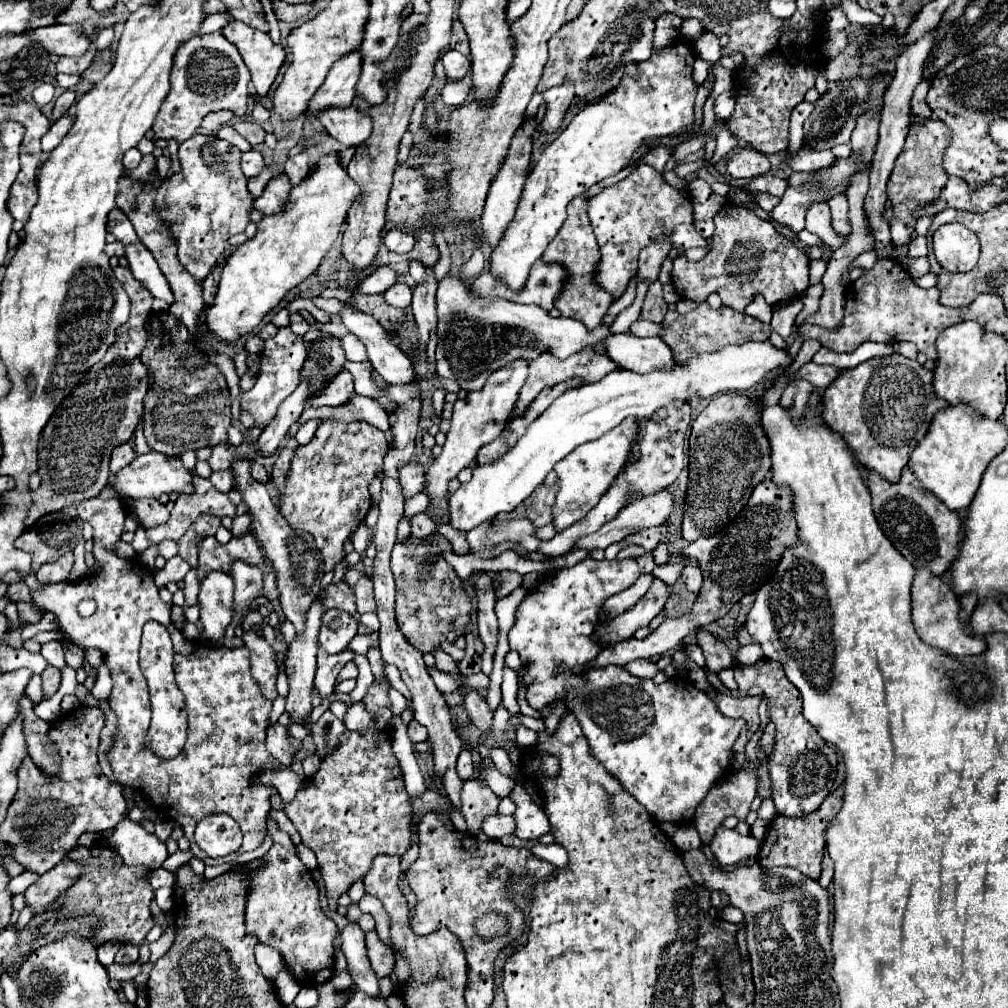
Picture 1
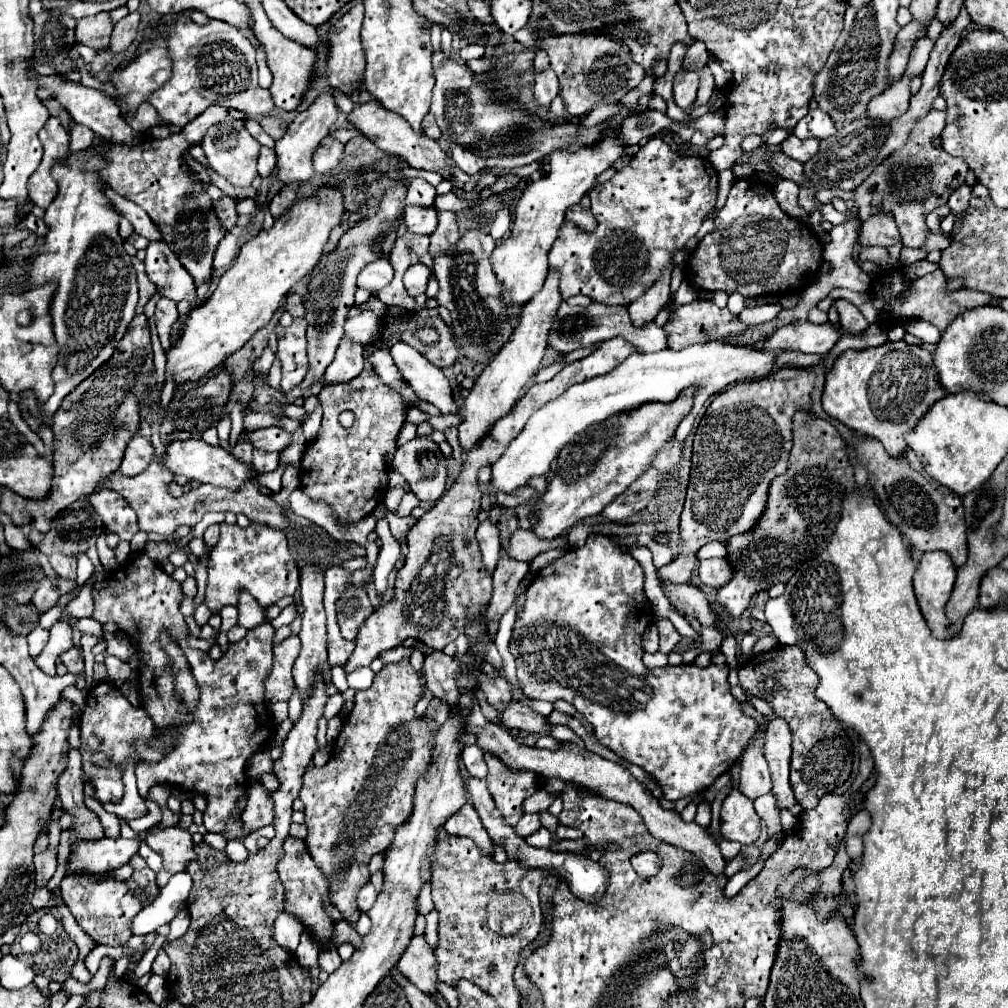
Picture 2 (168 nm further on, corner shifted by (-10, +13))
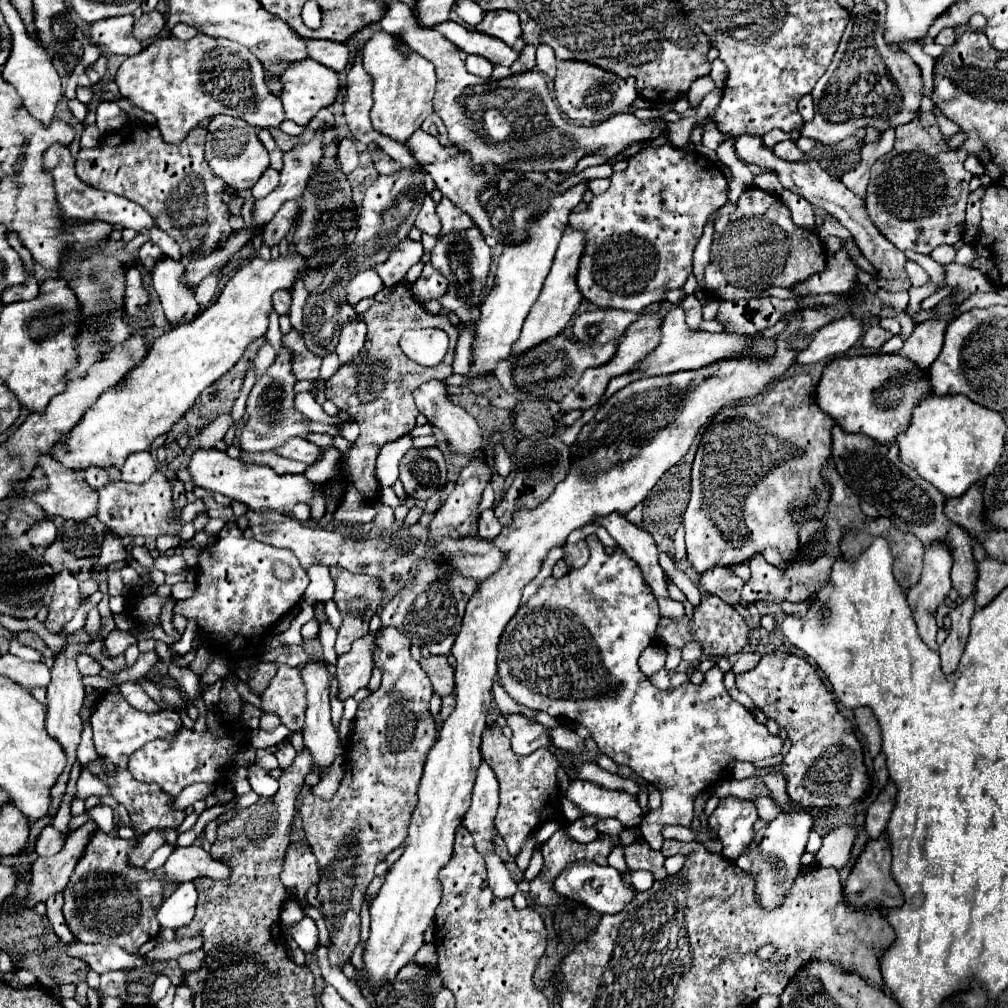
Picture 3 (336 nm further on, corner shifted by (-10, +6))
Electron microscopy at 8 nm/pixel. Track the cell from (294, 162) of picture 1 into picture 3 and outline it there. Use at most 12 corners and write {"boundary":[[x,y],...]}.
{"boundary":[[350,138],[338,146],[344,174],[358,166],[358,150]]}

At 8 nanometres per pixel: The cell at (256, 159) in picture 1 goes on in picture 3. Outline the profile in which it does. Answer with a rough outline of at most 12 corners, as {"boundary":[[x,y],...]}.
{"boundary":[[274,168],[262,174],[252,188],[256,200],[268,196],[280,182]]}

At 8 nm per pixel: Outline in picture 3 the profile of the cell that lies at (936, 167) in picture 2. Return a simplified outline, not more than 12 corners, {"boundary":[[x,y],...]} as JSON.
{"boundary":[[922,112],[872,164],[866,208],[900,250],[956,244],[972,174]]}

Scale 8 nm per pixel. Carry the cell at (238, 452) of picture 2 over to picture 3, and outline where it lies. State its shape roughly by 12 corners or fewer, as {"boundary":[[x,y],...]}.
{"boundary":[[290,350],[256,380],[240,434],[244,452],[312,432],[294,408]]}

